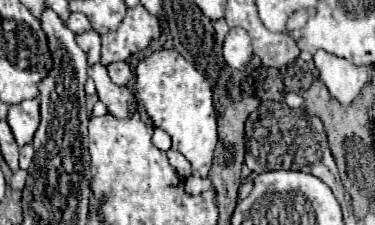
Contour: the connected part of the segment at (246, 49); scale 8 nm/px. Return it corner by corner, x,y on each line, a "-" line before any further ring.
230,28
230,32
226,34
222,52
224,52
224,60
230,68
236,68
236,70
244,68
252,56
248,32
244,32
244,28

